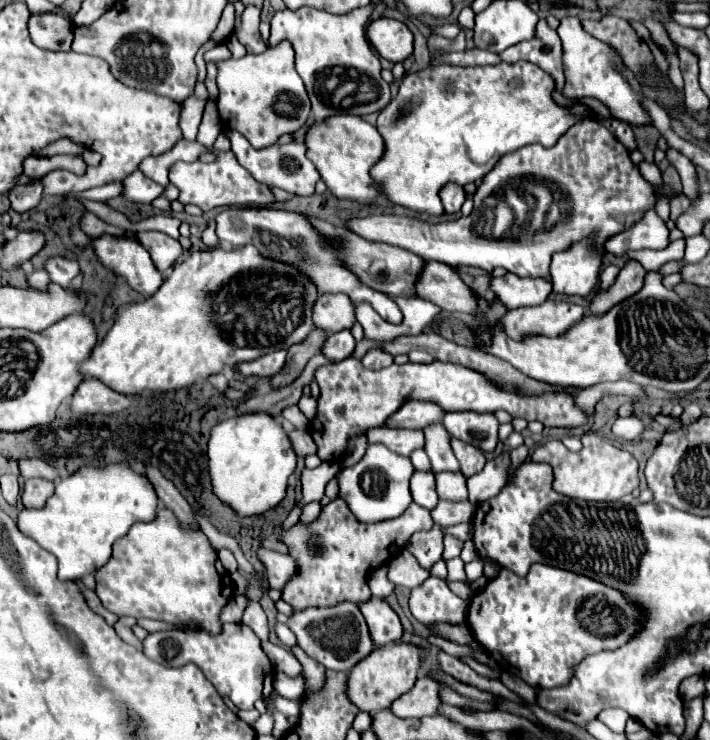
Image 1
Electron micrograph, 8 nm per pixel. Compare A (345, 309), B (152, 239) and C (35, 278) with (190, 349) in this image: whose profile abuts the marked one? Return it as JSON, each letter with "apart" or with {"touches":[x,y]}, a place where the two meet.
{"A":{"touches":[311,312]},"B":{"touches":[174,266]},"C":"apart"}

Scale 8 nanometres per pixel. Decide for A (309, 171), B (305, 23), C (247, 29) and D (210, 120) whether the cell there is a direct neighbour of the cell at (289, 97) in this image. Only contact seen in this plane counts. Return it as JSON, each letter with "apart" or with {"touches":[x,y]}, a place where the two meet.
{"A":{"touches":[247,139]},"B":{"touches":[297,71]},"C":{"touches":[257,53]},"D":{"touches":[218,114]}}

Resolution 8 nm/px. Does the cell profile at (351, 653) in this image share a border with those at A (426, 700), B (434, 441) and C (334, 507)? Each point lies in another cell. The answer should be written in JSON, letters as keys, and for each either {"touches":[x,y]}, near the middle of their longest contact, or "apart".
{"A":"apart","B":"apart","C":{"touches":[325,606]}}

